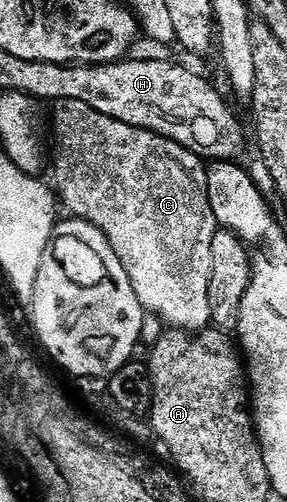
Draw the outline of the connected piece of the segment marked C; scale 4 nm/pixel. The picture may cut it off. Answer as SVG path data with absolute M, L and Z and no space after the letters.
M58 100L50 108L50 172L56 175L55 191L58 193L59 203L65 213L71 214L77 220L90 222L102 232L108 239L108 245L114 250L118 262L122 264L128 281L140 307L145 313L154 315L160 320L161 325L181 332L199 332L212 324L210 314L210 242L214 240L214 234L218 231L218 225L214 218L214 210L210 210L210 198L206 190L206 178L208 170L205 161L196 156L190 150L178 146L170 138L160 136L150 130L142 130L138 126L130 126L126 122L118 122L114 118L106 118L106 114L98 114L86 102L74 102L73 100Z

